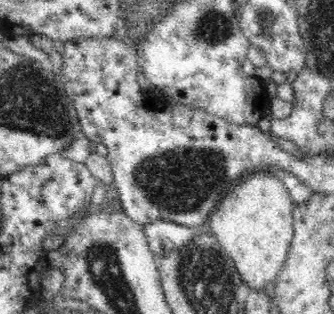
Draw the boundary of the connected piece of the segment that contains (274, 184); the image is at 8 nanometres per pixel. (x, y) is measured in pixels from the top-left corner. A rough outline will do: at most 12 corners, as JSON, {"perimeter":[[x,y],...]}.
{"perimeter":[[272,172],[234,183],[206,230],[249,290],[284,268],[292,199]]}

